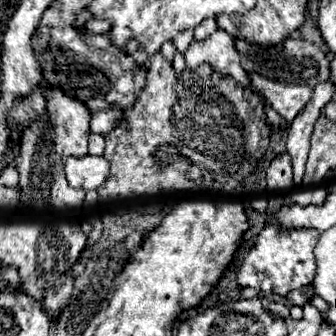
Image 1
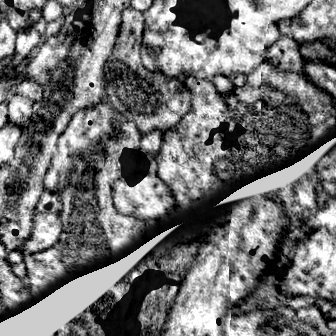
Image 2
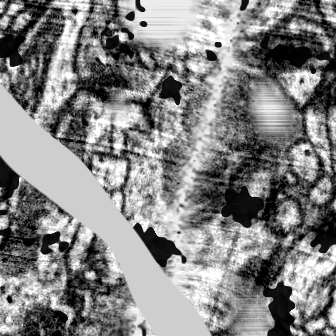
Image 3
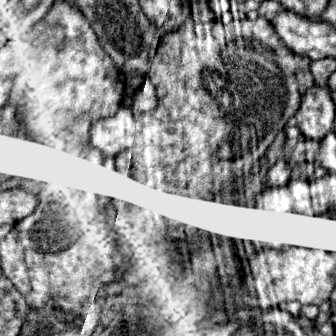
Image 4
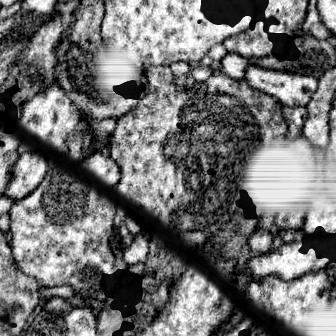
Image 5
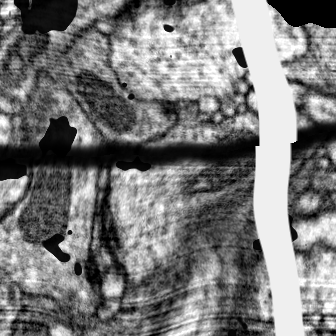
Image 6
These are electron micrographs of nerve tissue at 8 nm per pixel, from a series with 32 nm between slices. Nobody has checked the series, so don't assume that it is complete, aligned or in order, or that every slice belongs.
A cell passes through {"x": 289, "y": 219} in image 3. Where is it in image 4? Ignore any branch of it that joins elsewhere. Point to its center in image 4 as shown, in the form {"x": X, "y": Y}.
{"x": 278, "y": 175}

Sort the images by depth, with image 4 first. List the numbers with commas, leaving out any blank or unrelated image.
4, 6, 5, 2, 1, 3

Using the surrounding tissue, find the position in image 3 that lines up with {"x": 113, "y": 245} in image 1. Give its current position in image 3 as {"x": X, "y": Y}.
{"x": 106, "y": 321}

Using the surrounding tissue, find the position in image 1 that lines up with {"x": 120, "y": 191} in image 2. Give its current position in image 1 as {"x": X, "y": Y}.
{"x": 73, "y": 168}

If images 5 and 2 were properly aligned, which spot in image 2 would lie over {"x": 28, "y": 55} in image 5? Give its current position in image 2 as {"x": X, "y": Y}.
{"x": 72, "y": 67}

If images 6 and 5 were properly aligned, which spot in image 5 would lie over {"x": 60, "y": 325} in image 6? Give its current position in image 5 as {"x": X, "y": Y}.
{"x": 79, "y": 308}

